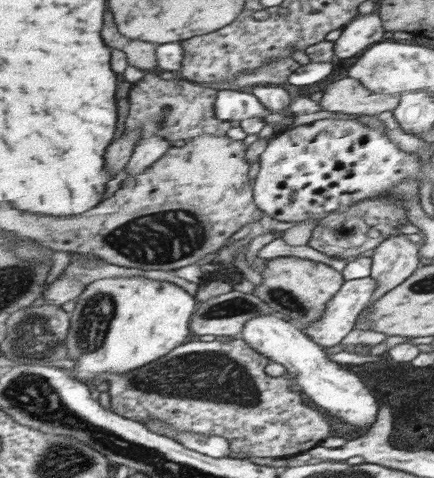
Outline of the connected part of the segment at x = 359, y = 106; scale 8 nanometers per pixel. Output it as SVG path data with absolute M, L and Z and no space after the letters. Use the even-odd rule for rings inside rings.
M347 76L326 85L320 106L331 113L379 115L393 111L399 102L399 95L373 93L358 79Z

